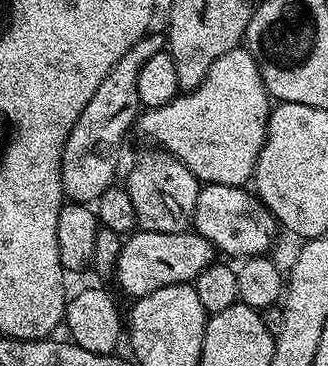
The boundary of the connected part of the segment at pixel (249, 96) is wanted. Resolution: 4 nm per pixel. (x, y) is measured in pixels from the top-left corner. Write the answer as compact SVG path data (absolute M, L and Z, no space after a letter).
M246 48L237 50L230 50L225 52L225 56L221 56L221 60L213 60L213 64L209 68L209 72L205 75L205 80L198 86L197 89L190 92L180 93L169 104L165 104L162 108L153 108L152 110L144 109L137 119L137 130L143 134L148 134L152 138L154 145L158 149L167 151L172 154L177 160L181 160L185 164L185 168L189 168L189 172L193 172L193 176L199 179L200 183L206 184L212 182L213 184L229 184L230 186L246 187L252 181L255 165L259 159L261 148L265 144L265 136L267 135L267 121L273 109L273 99L267 93L265 84L261 80L261 72L257 68L257 64L253 60L253 56Z

